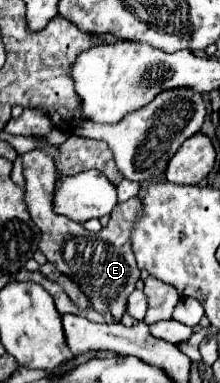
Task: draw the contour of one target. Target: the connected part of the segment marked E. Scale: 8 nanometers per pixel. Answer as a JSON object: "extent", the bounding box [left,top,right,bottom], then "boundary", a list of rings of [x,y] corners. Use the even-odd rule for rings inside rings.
{"extent":[22,149,142,321],"boundary":[[[36,149],[22,155],[22,161],[24,161],[24,179],[26,179],[24,201],[32,221],[42,233],[38,249],[58,271],[62,271],[66,277],[78,283],[78,287],[88,295],[96,311],[110,311],[116,321],[122,319],[126,309],[126,297],[134,291],[134,285],[140,277],[140,269],[136,267],[136,259],[128,241],[132,225],[138,213],[142,211],[140,199],[132,197],[124,203],[118,203],[110,213],[108,225],[92,235],[80,223],[70,221],[52,211],[52,197],[56,185],[56,167],[52,157],[42,149]]]}

